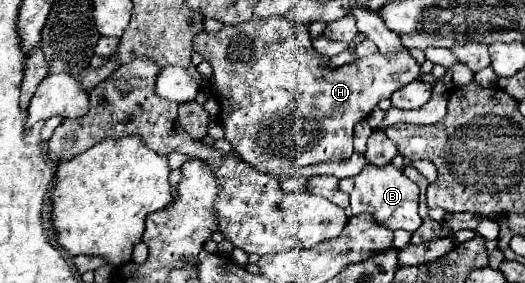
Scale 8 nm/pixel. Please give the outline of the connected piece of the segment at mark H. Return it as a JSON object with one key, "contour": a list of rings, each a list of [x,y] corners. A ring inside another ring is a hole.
{"contour":[[[283,16],[257,18],[239,26],[225,26],[217,34],[201,32],[195,36],[193,50],[213,66],[211,86],[221,100],[225,140],[229,140],[237,156],[241,156],[249,166],[271,176],[291,176],[301,166],[351,158],[353,126],[365,120],[379,100],[391,98],[395,90],[419,78],[419,64],[407,50],[391,56],[373,54],[367,58],[357,58],[353,64],[339,68],[331,68],[329,58],[325,64],[325,56],[313,56],[307,58],[307,90],[303,90],[303,44],[297,40],[293,24]]]}

